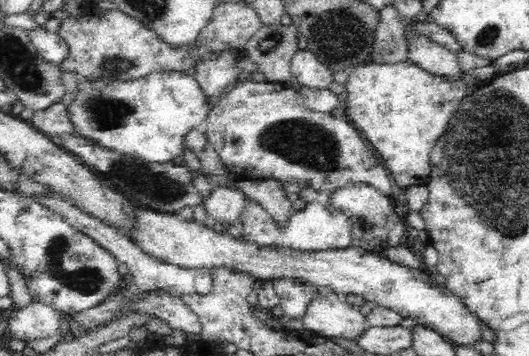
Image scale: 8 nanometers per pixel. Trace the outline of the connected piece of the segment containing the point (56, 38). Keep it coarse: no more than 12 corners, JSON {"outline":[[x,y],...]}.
{"outline":[[38,25],[26,32],[39,55],[60,65],[69,46],[58,32]]}

